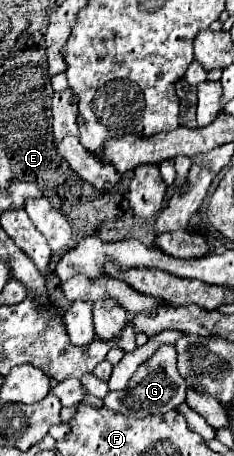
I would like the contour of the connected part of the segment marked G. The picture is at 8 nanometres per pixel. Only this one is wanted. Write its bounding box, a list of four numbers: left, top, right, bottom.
[103,345,185,417]

